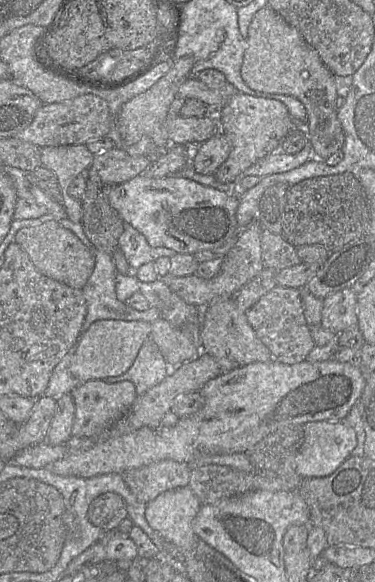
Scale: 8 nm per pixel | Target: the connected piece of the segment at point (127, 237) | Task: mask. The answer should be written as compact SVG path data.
M123 222L123 232L118 242L130 268L136 271L140 266L155 262L160 257L173 257L176 252L165 247L151 247L145 236L130 224Z

